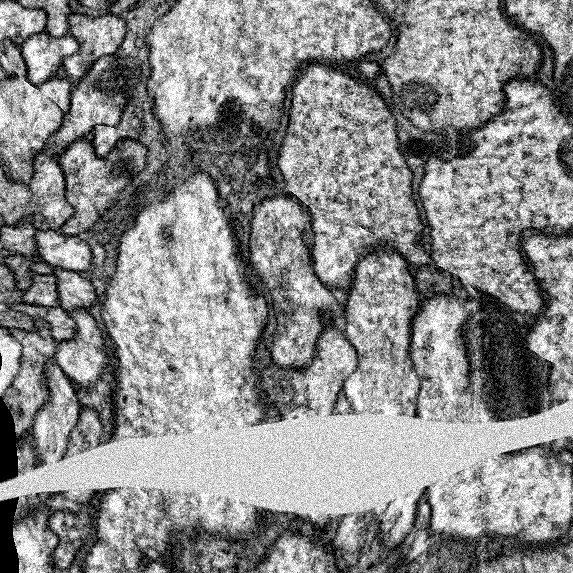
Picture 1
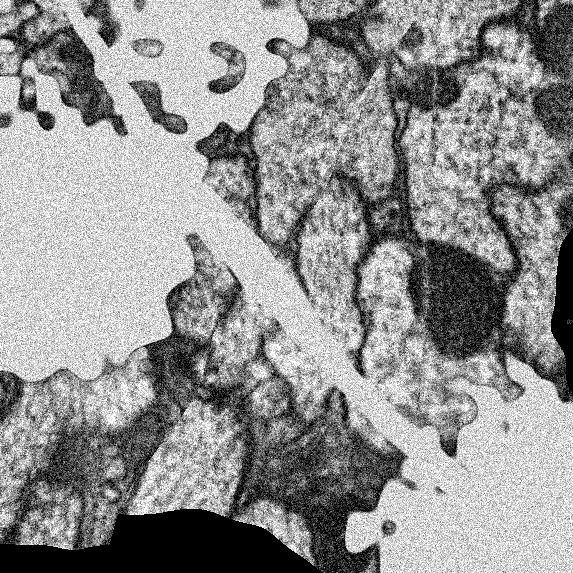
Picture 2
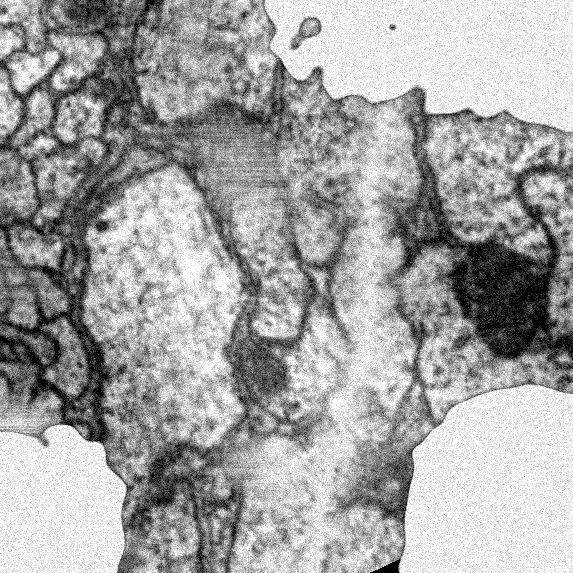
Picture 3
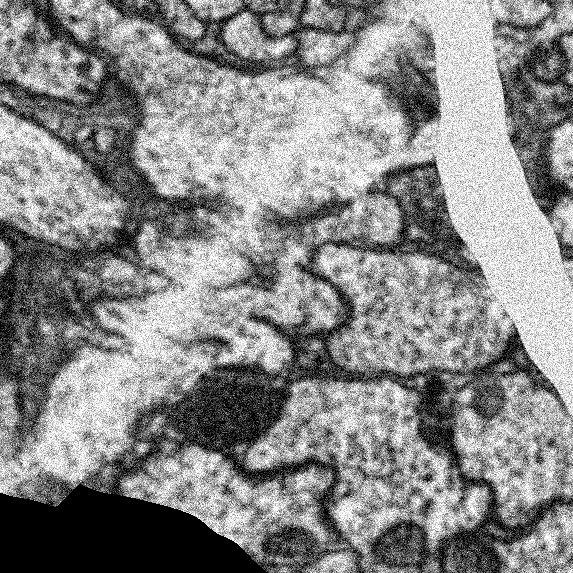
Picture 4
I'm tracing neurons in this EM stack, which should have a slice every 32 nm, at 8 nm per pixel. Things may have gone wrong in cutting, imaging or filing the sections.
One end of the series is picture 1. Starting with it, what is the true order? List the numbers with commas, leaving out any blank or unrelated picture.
1, 4, 2, 3

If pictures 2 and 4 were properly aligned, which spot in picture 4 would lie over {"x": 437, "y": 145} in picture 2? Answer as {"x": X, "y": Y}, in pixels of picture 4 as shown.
{"x": 382, "y": 417}

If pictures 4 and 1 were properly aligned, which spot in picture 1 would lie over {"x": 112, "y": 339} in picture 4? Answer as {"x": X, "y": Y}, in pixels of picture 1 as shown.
{"x": 420, "y": 510}

